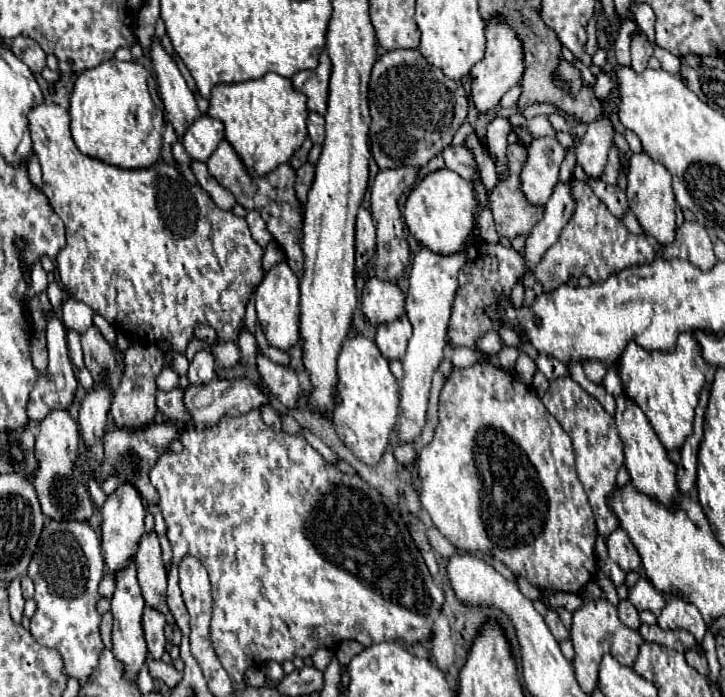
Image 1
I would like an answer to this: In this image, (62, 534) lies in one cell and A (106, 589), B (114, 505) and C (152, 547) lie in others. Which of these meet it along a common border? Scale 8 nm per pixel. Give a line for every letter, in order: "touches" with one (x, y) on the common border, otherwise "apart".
A: touches (99, 583)
B: touches (102, 554)
C: apart

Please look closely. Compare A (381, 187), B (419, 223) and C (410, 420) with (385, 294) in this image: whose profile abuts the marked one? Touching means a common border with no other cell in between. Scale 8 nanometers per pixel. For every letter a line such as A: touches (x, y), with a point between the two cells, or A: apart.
A: touches (384, 280)
B: apart
C: touches (404, 305)

